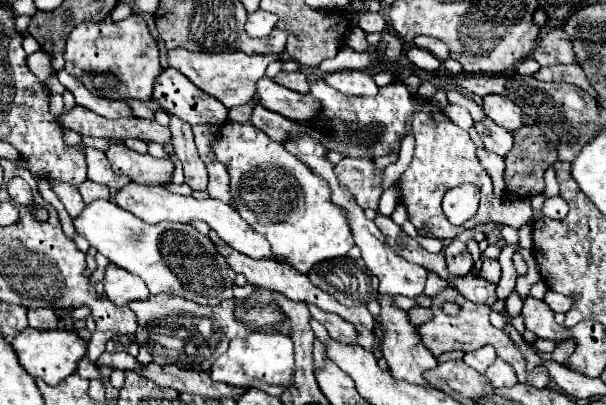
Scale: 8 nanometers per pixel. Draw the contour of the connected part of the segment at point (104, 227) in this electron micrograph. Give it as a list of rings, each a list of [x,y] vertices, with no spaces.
[[[92,201],[82,215],[74,219],[74,227],[98,253],[108,257],[110,263],[142,277],[152,295],[170,293],[200,305],[218,305],[226,299],[234,299],[224,257],[216,251],[212,241],[192,225],[148,225],[112,201]]]

